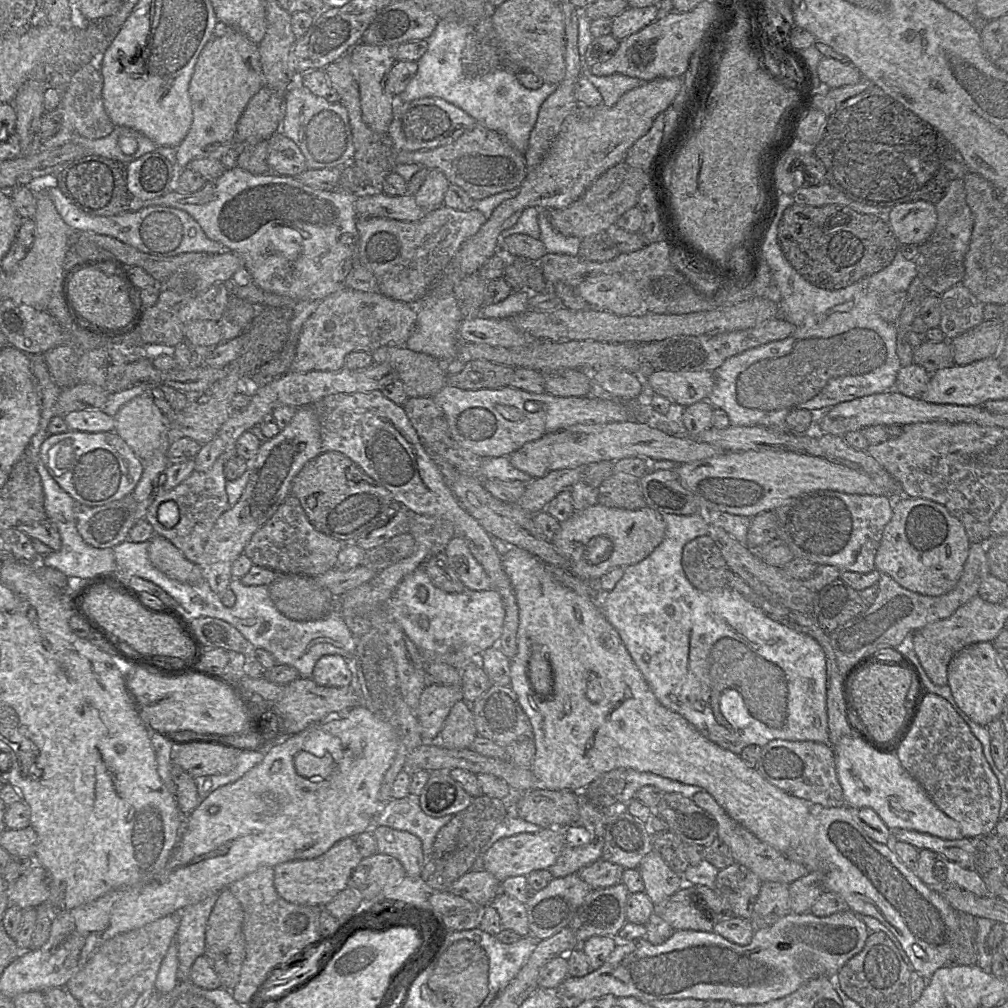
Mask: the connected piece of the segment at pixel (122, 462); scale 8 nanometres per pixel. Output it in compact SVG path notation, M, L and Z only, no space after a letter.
M114 432L47 435L40 447L40 459L58 486L88 507L103 506L131 494L143 473L143 461Z

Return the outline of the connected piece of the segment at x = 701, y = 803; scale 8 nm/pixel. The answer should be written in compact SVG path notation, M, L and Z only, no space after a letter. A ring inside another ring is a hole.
M706 791L695 794L691 800L715 819L718 828L717 837L729 847L734 862L747 867L762 883L779 882L789 885L809 873L803 865L787 859L773 847L762 842L754 834L735 822Z

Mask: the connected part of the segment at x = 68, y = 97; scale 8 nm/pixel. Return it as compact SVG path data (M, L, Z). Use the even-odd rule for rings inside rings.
M90 62L76 69L60 94L58 111L61 114L61 127L52 137L43 140L41 148L55 148L70 143L69 132L76 132L87 139L99 139L107 136L114 128L108 117L102 99L103 78L97 62Z

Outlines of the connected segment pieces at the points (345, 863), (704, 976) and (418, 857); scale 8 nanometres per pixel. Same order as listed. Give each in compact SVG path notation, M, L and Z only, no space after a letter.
M346 838L317 858L293 860L274 866L274 887L287 902L303 906L325 906L349 887L351 874L362 859L354 838Z
M851 910L818 917L811 912L789 913L772 926L755 929L751 942L741 946L733 943L714 931L675 930L664 943L654 945L645 938L618 942L614 951L598 969L583 977L568 976L556 989L569 1003L605 995L636 997L643 1001L662 999L727 1000L734 1005L765 1004L783 998L798 990L805 980L801 974L803 962L819 965L819 976L837 975L845 963L864 947L870 930L859 915Z
M373 826L371 829L377 843L377 853L397 859L403 866L406 876L420 877L426 862L422 844L415 835L385 826Z

